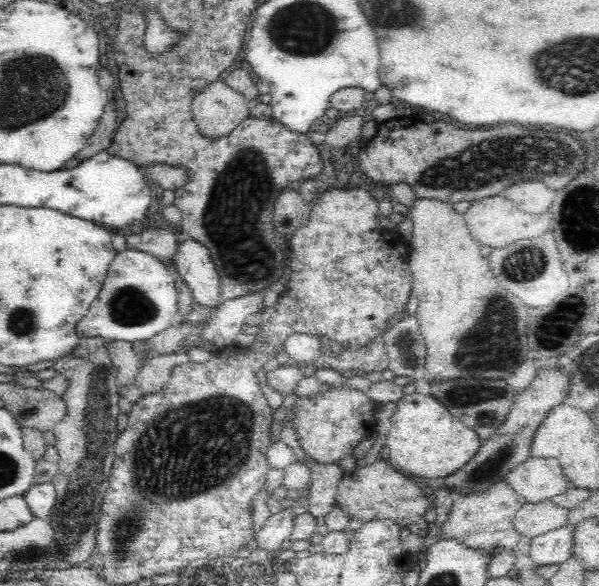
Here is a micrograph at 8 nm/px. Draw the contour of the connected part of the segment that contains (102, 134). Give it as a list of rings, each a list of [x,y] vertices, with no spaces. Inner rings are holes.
[[[110,99],[104,108],[98,127],[94,130],[86,146],[76,154],[76,159],[84,162],[84,160],[92,158],[97,152],[107,149],[111,145],[118,129],[116,108],[115,102]]]

